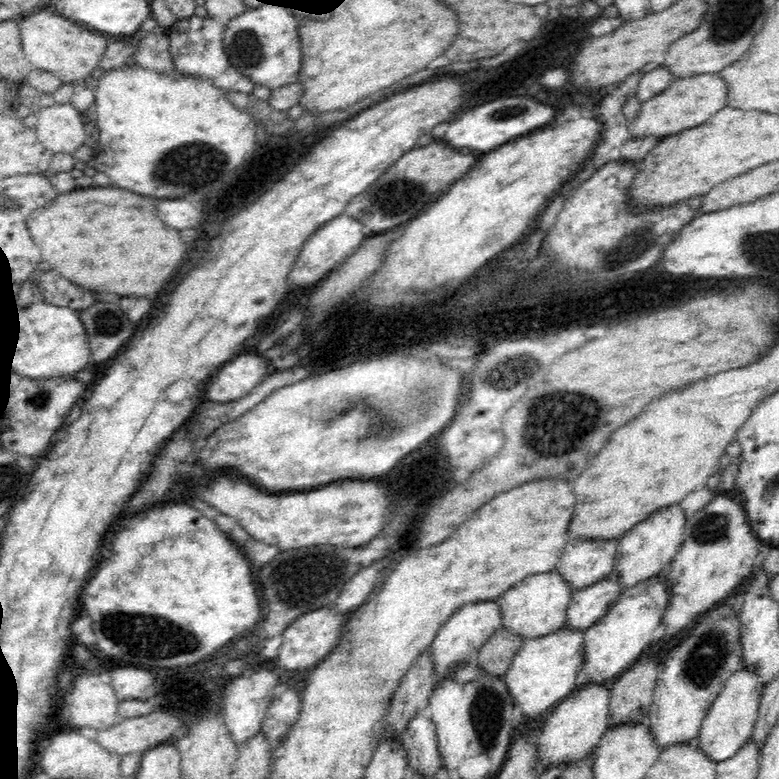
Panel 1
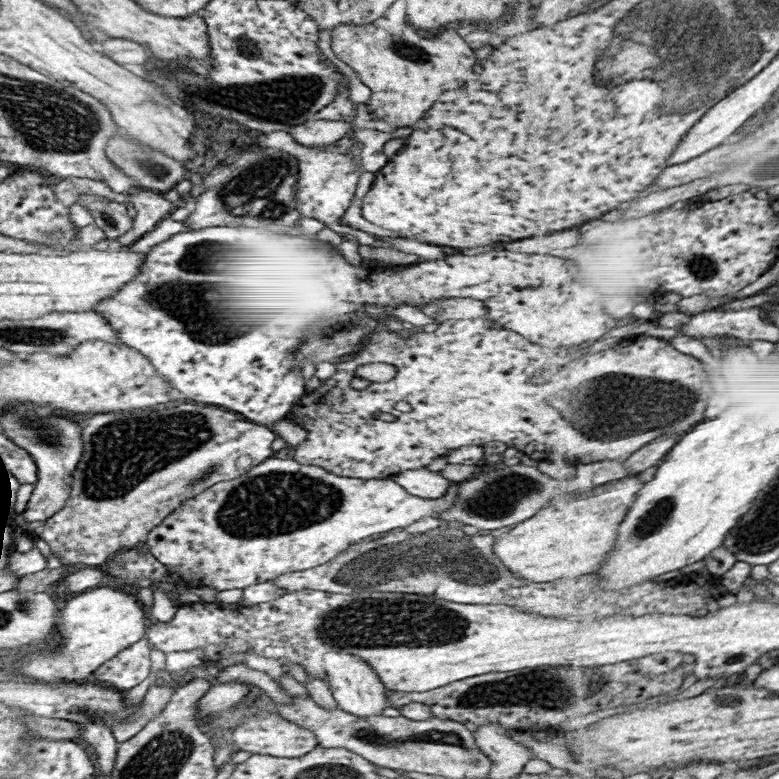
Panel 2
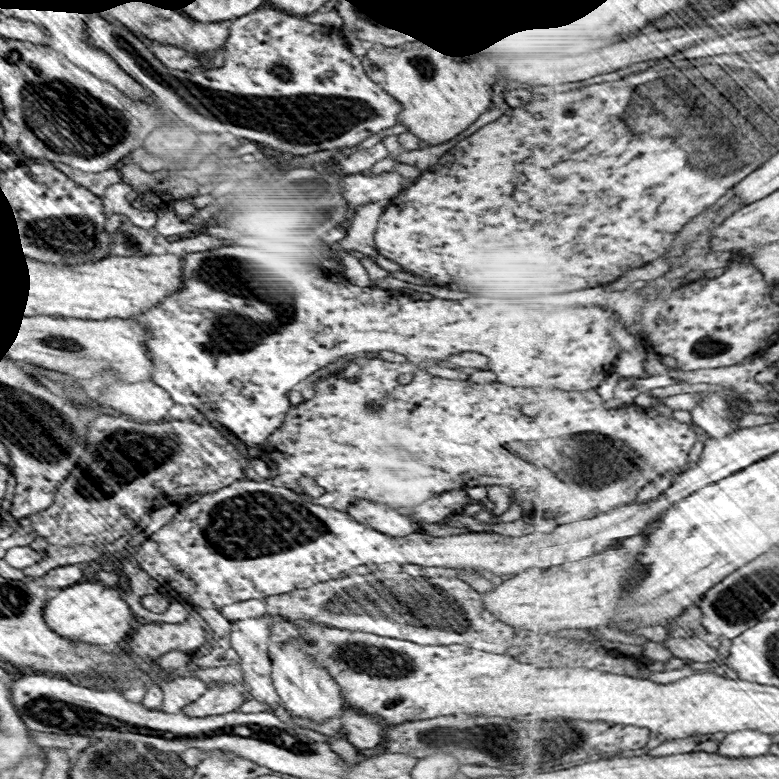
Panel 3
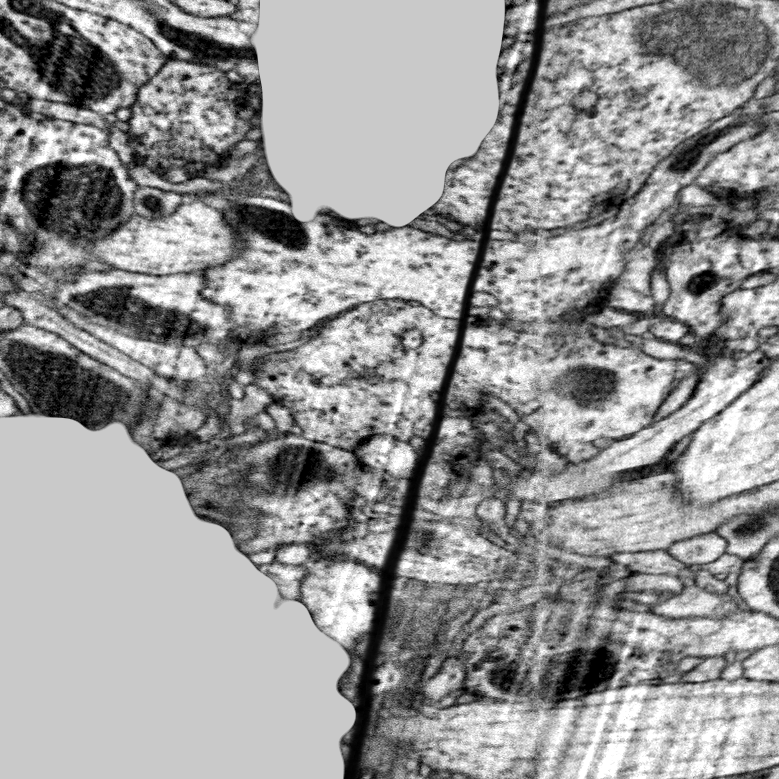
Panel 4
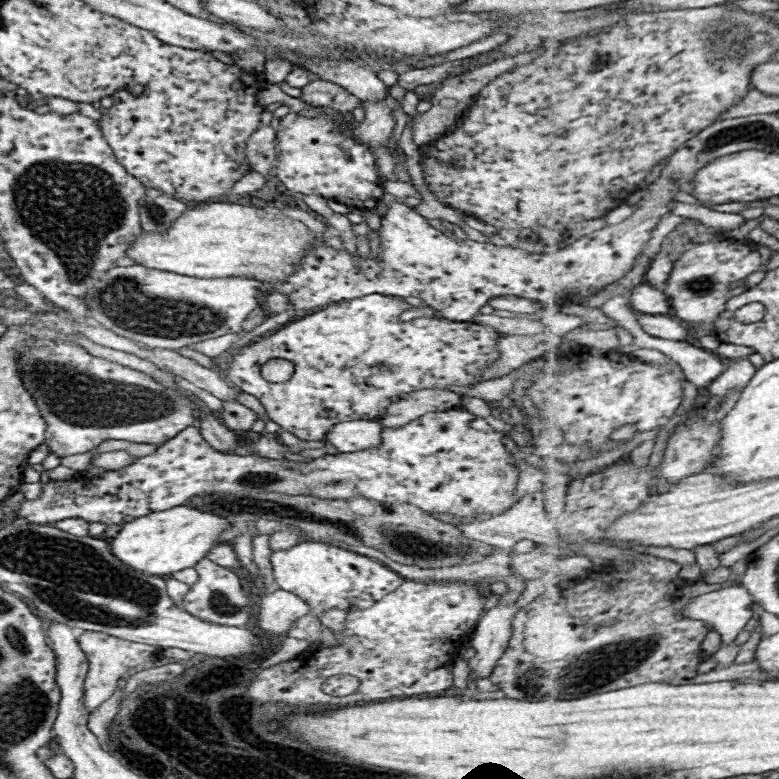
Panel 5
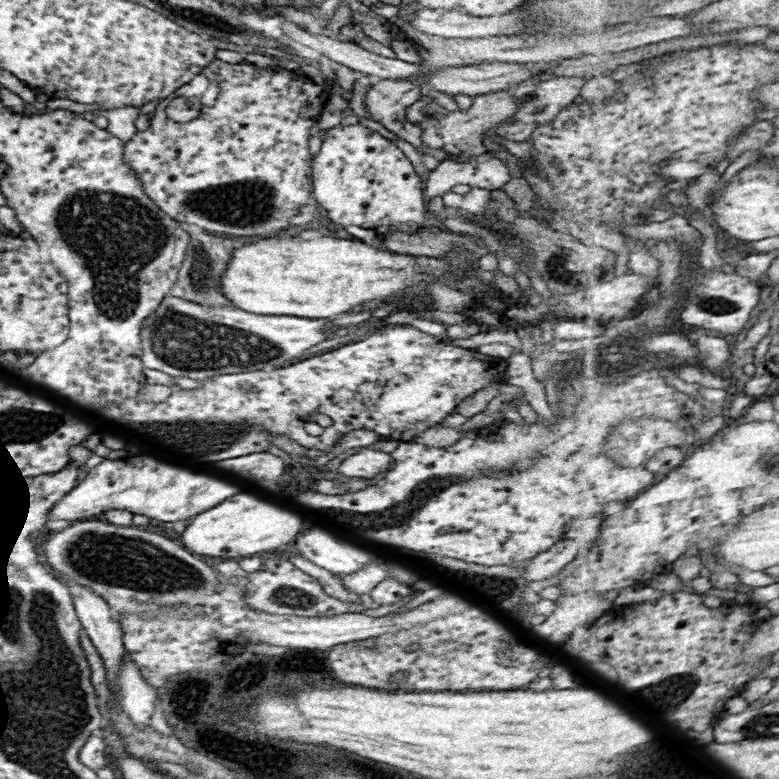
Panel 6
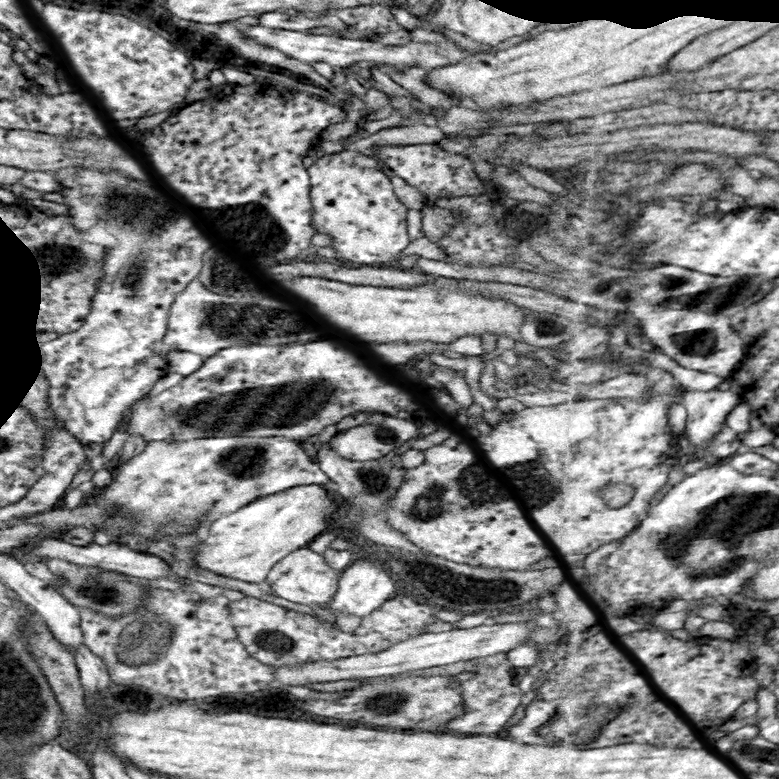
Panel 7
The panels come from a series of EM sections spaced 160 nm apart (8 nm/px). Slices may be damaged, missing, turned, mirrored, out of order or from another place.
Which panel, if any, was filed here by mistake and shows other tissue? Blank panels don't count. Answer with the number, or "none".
1

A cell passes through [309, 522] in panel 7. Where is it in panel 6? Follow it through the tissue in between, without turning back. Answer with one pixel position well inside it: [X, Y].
[267, 517]

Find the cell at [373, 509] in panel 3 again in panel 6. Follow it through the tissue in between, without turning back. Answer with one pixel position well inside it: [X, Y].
[366, 462]

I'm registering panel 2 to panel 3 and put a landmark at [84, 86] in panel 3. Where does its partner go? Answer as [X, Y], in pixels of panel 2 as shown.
[59, 85]

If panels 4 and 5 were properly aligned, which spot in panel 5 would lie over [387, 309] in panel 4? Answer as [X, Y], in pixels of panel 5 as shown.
[375, 306]

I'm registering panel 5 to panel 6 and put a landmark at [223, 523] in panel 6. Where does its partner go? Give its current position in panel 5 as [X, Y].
[170, 531]

